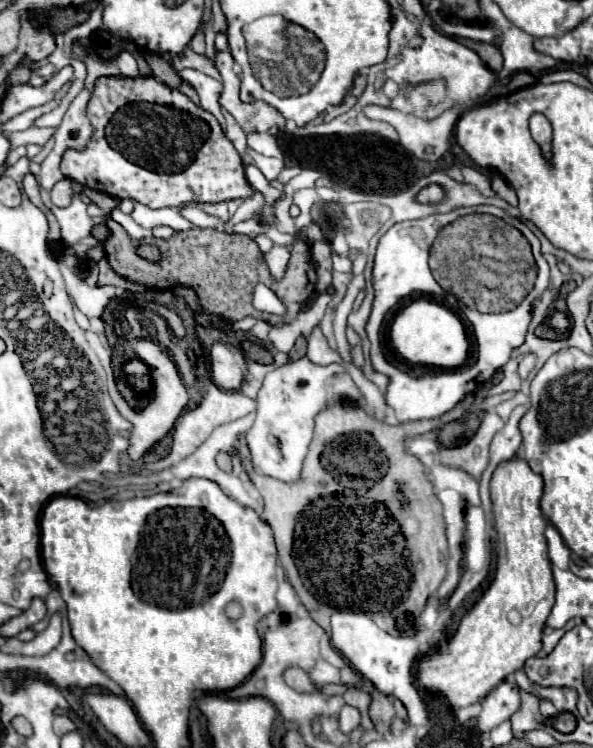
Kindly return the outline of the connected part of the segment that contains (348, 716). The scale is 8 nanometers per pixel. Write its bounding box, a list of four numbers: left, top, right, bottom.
[339,704,359,732]

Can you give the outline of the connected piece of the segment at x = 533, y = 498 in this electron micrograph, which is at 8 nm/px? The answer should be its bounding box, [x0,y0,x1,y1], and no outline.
[417,460,555,710]

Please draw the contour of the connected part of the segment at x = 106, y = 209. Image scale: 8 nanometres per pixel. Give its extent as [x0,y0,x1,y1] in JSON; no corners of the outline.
[83,188,119,214]

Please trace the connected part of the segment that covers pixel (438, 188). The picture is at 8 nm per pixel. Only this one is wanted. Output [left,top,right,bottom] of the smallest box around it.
[421,184,447,204]

